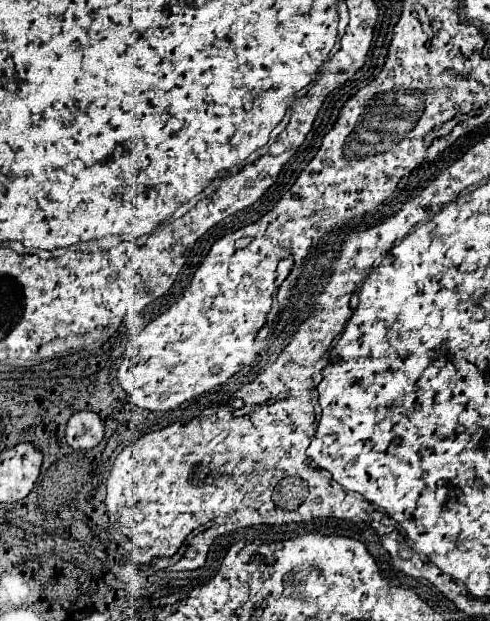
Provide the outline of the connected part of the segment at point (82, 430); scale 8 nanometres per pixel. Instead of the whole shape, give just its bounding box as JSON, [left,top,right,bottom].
[65,410,104,450]

